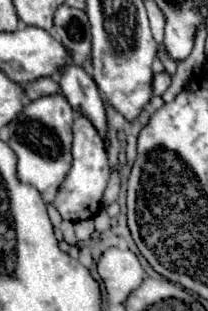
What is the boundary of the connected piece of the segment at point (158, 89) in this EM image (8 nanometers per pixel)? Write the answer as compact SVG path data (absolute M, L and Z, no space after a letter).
M161 73L153 79L153 93L155 95L163 95L167 91L167 87L171 85L171 77L167 73Z

